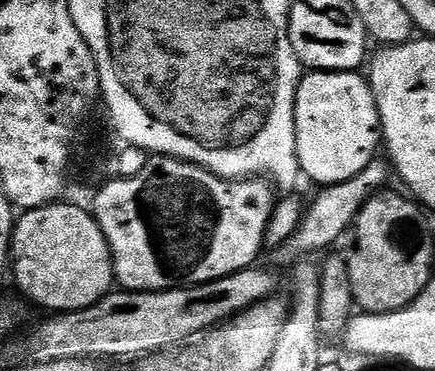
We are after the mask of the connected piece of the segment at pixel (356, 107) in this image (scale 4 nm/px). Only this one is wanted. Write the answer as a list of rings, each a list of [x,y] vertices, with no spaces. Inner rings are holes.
[[[315,71],[303,74],[302,79],[298,82],[298,92],[294,98],[294,128],[296,129],[296,153],[298,154],[298,165],[303,176],[306,175],[312,182],[317,185],[329,185],[331,183],[343,183],[352,177],[356,177],[356,173],[360,173],[367,165],[375,162],[377,151],[380,151],[380,124],[378,121],[378,110],[376,109],[376,101],[374,94],[370,88],[369,82],[365,78],[361,79],[361,74],[353,71]]]

